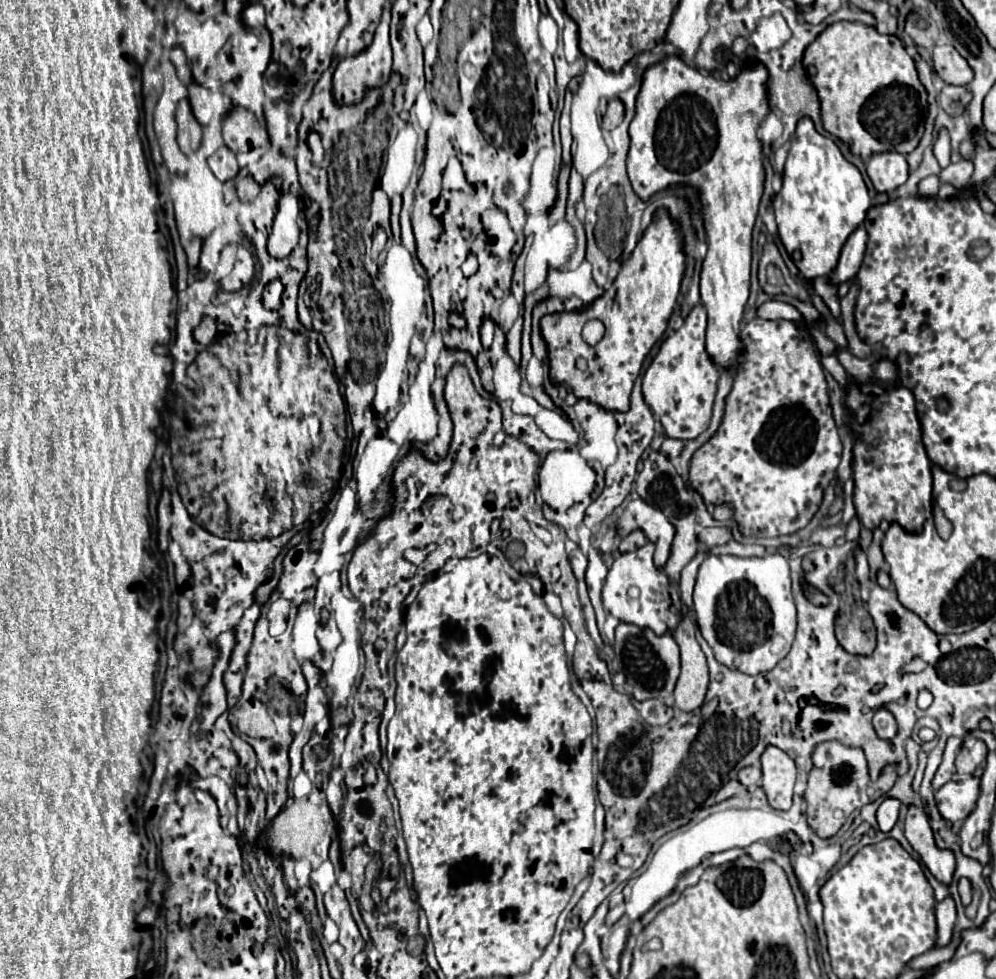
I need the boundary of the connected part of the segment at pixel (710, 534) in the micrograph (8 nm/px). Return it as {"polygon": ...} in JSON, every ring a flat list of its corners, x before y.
{"polygon":[[711,527,711,529,701,529,699,539,707,543,709,547,713,545,725,545,731,541,731,531,729,527]]}

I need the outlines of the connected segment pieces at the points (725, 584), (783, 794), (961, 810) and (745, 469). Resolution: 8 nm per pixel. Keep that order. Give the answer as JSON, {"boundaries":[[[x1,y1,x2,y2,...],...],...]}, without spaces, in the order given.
{"boundaries":[[[777,553,749,559,735,555,709,555,699,567,693,601,705,641,713,649,715,659,729,669,757,675,773,669,789,653,797,629,797,611,785,557]],[[767,747,761,755,763,789,773,809,787,811,793,803,793,787,797,781,795,761,777,747]],[[975,775,963,781,949,781,935,793,937,807,943,819,951,823,965,819,973,811,977,797,979,797,979,777]],[[755,317,751,319,743,331,741,331,741,339,743,339,743,353,739,357,739,365,737,365,737,371,733,375,733,389,731,393,727,395,727,409,725,409,725,417,723,417,723,423,719,427,719,431,713,435,711,441,707,441,691,459,691,485,695,491,699,491,705,501,717,505,717,503,729,503,735,511,735,521,739,523,741,531,745,535,753,535,753,537,779,537,779,535,793,535,797,533,799,529,803,529,811,519,813,515,817,513,821,501,823,501,823,493,825,489,829,487,829,483,833,481,835,473,837,473,837,467,841,463,841,439,839,439,839,433,837,433,837,427,835,427,835,421,833,421,833,413,831,413,831,405,829,405,829,391,827,391,827,381,825,381,825,369,821,365,821,355,815,347,815,341,813,337,809,335,809,331,805,327,801,327,799,323,793,323,793,321,785,321,785,319,779,319,779,321,767,321,767,319,761,319,761,317]]]}

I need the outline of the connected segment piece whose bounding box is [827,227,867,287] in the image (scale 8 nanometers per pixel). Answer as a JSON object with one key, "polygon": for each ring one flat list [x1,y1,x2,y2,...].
{"polygon":[[859,227,859,229,855,229,849,235,847,243,843,245,843,251,841,251,837,267,827,277,829,285,837,287,841,283,851,281,857,275,857,271,861,267,861,261,863,261,863,253,865,253,865,243,867,243,867,231,865,231,865,227]]}

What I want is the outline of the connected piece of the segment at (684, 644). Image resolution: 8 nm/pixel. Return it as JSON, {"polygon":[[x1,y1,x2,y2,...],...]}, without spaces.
{"polygon":[[685,617,673,633,681,649,681,677,675,689,675,707,681,711,695,711,705,703,705,693,709,687,709,669,705,653,701,651,695,639,695,623,691,617]]}

